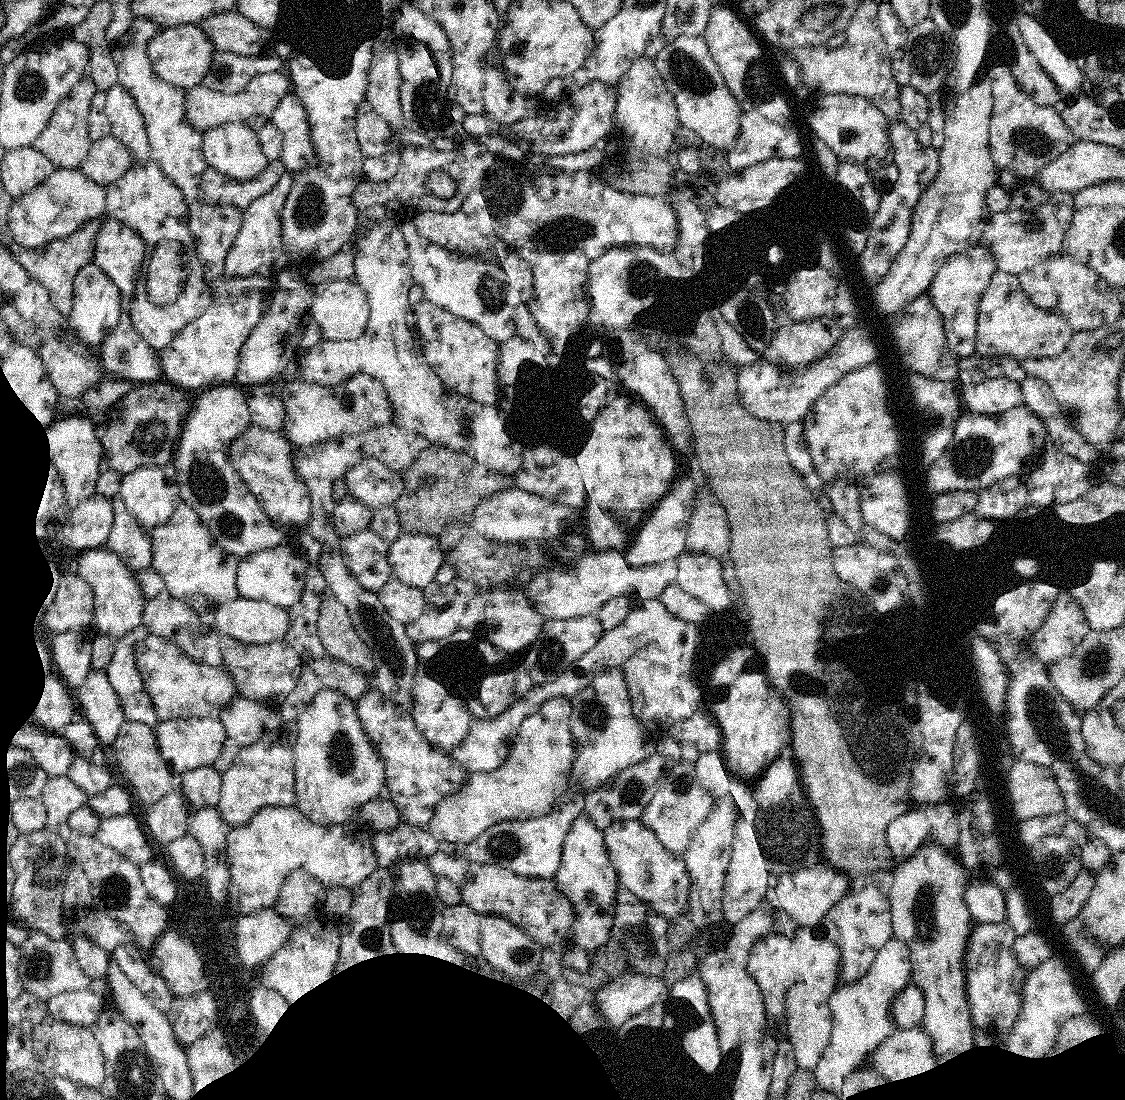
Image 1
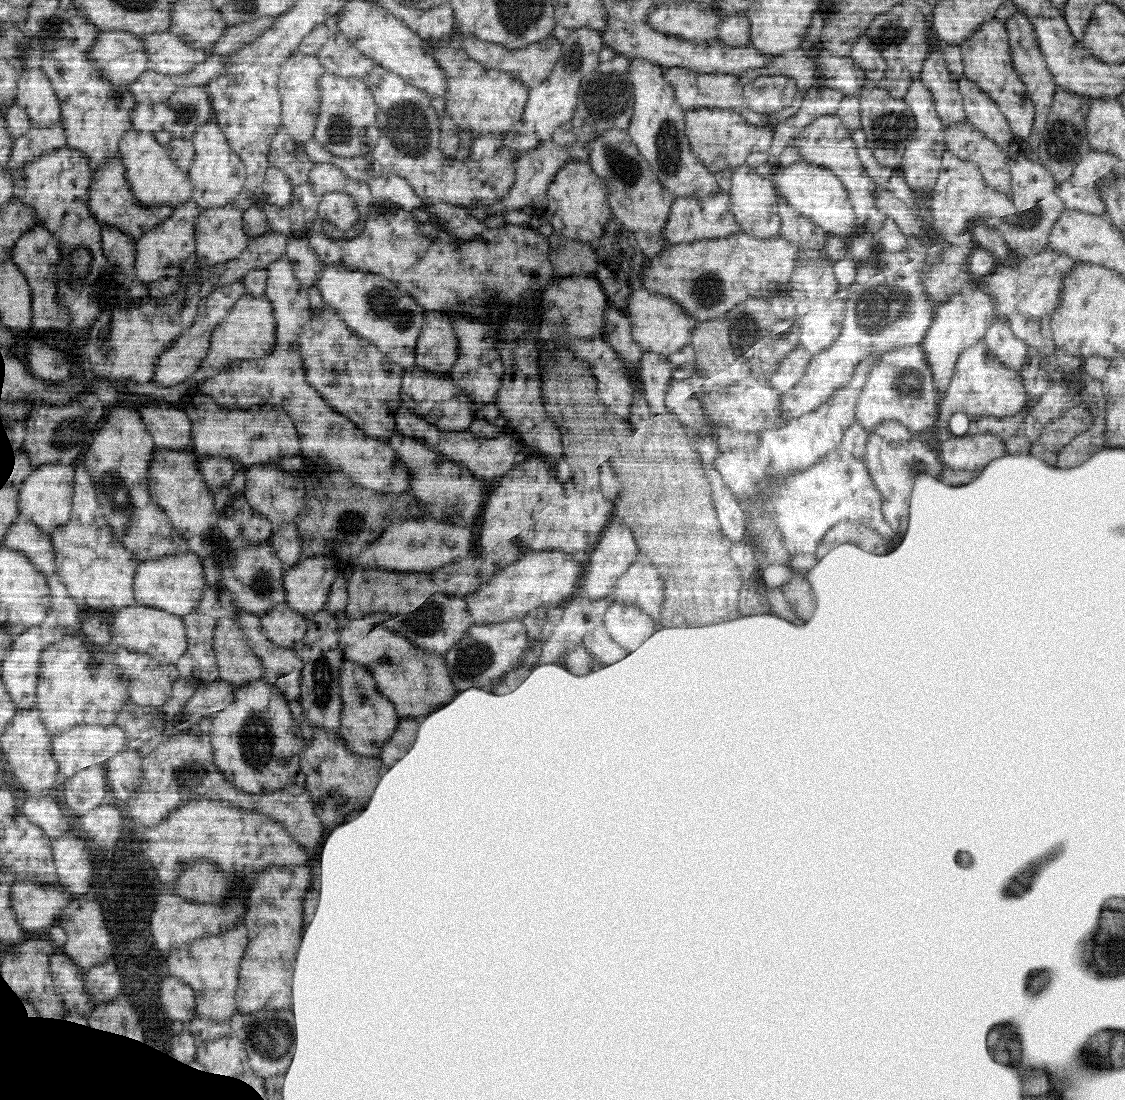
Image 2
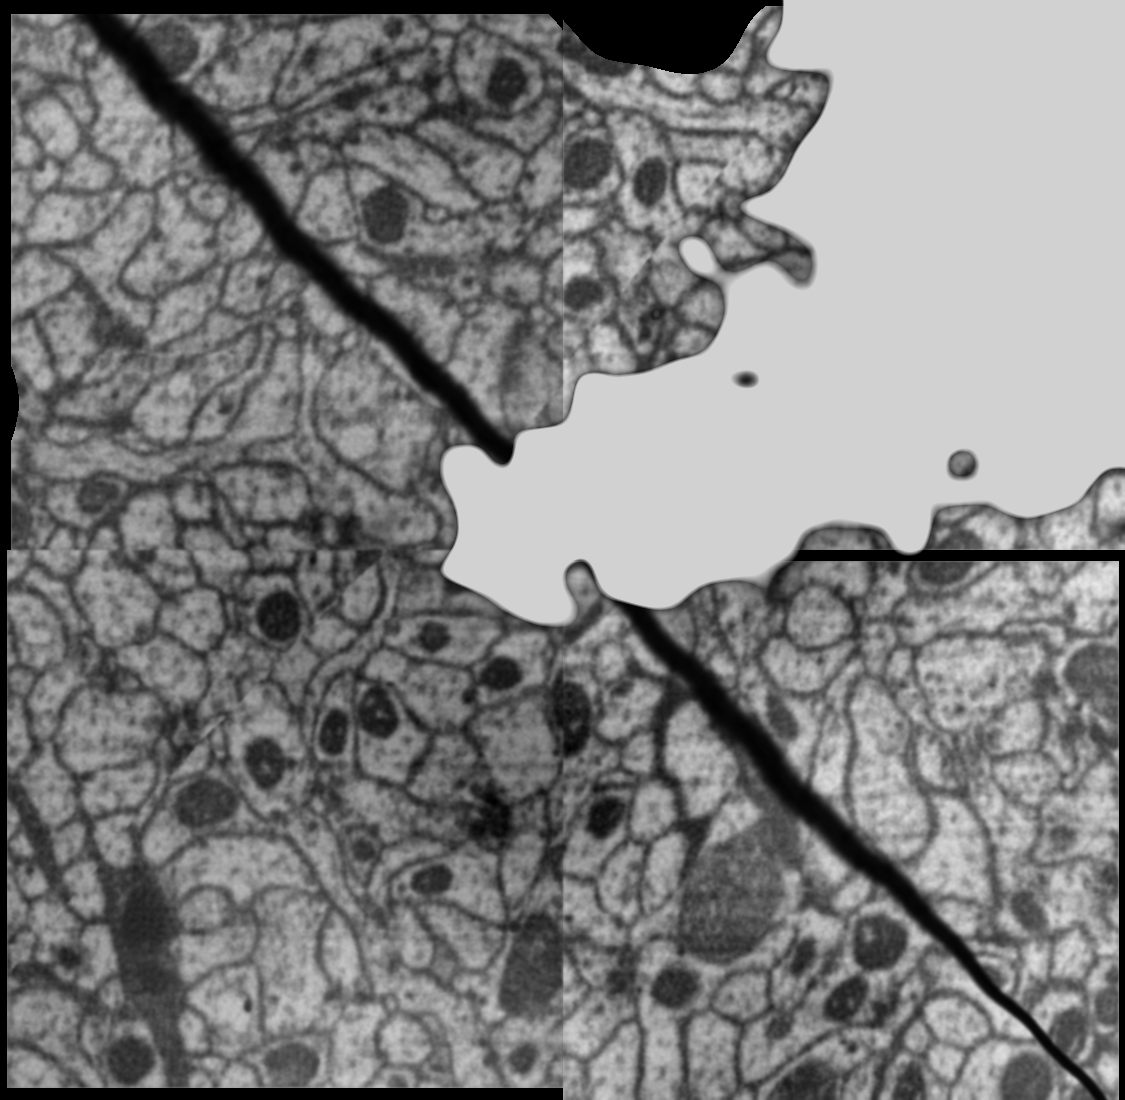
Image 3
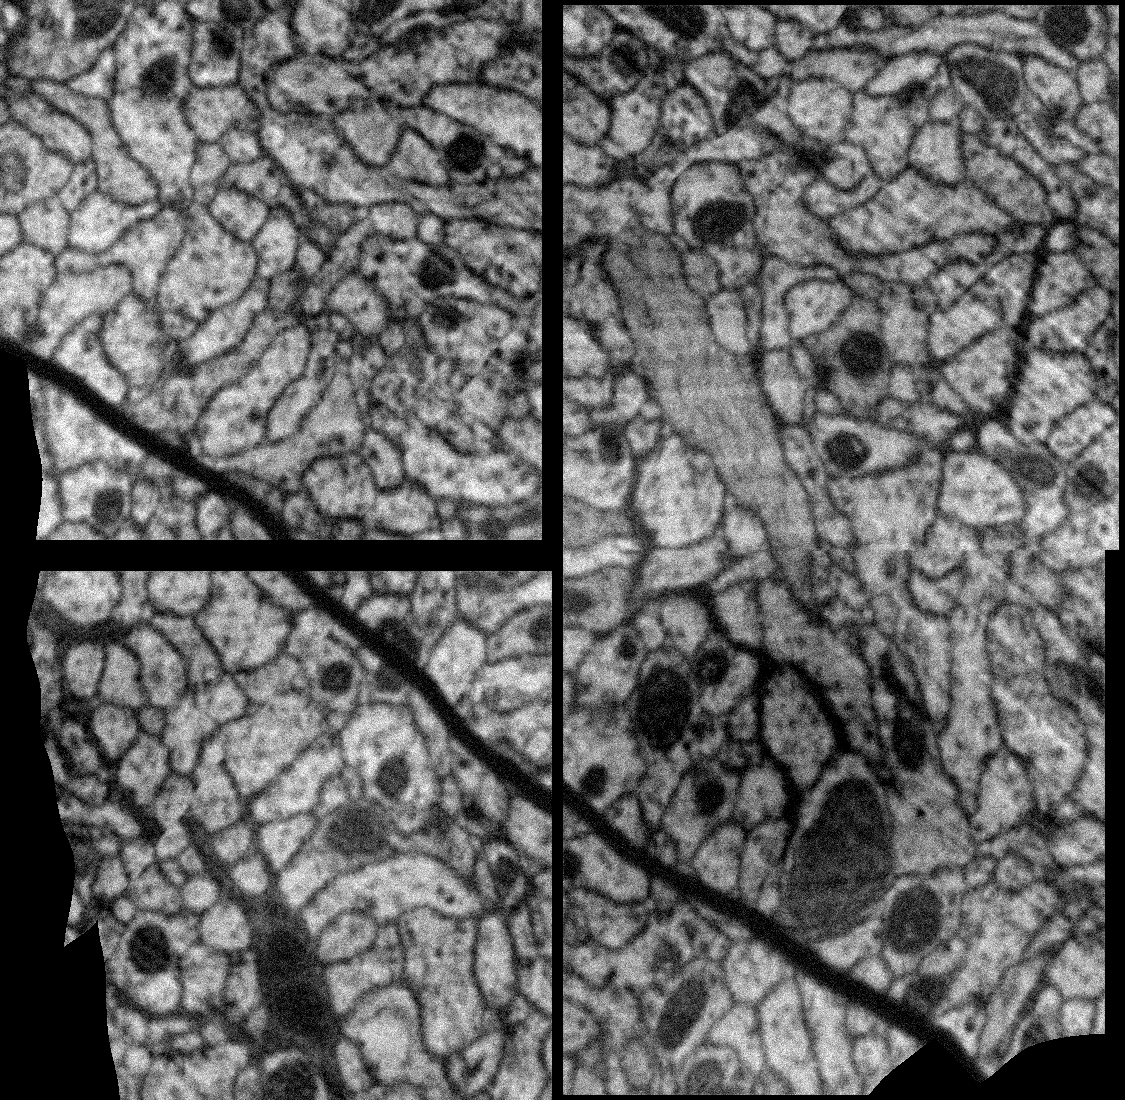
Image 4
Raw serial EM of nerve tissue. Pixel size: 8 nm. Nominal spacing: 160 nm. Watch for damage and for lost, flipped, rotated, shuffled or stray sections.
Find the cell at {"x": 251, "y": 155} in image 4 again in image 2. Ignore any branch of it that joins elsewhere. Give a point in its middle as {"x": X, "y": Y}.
{"x": 169, "y": 56}

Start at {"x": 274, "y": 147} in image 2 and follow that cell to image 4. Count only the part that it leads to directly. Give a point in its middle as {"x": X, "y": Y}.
{"x": 339, "y": 218}

